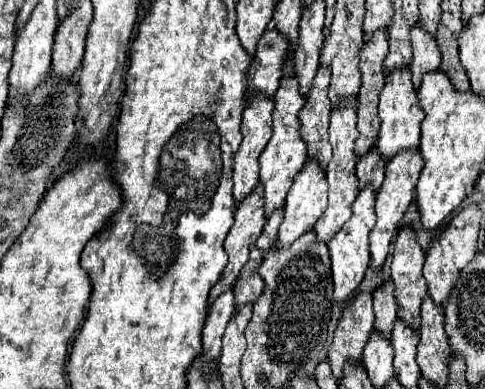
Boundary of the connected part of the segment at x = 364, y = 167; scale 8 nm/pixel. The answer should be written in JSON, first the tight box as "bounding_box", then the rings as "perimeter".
{"bounding_box":[356,145,386,191],"perimeter":[[[374,145],[364,157],[358,159],[356,175],[358,175],[360,187],[364,187],[366,183],[372,183],[374,189],[378,191],[378,187],[384,181],[384,167],[386,167],[386,161],[384,161],[384,157],[380,157],[380,153],[378,153],[378,149]]]}

